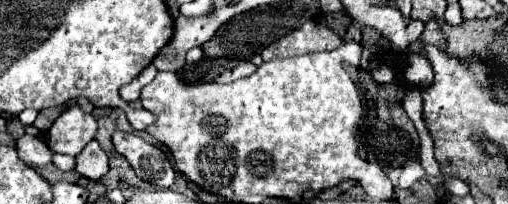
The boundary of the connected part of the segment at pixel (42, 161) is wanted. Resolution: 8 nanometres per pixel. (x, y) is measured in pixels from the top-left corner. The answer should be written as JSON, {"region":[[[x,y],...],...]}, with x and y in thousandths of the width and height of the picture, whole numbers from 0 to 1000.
{"region":[[[47,657],[43,676],[35,676],[31,686],[31,735],[35,735],[39,784],[55,814],[79,824],[79,814],[91,814],[94,794],[102,794],[102,735],[71,667]]]}

